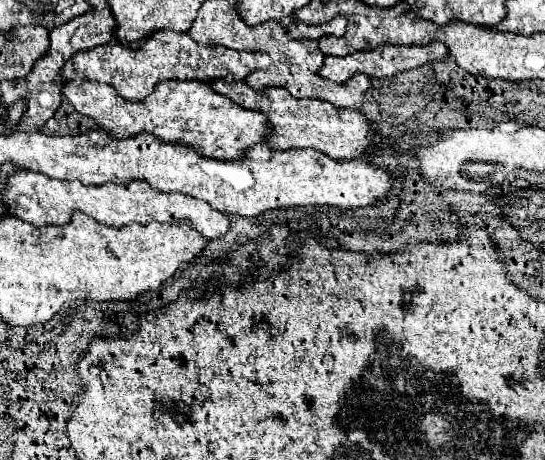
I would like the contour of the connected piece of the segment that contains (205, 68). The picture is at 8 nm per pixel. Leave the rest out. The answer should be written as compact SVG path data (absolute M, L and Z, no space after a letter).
M161 29L151 33L145 46L137 52L129 50L127 46L109 42L103 46L95 46L91 50L77 52L65 64L65 78L87 78L111 84L125 100L139 102L143 100L161 80L215 80L225 78L231 74L235 80L243 80L253 70L267 66L271 60L267 54L259 52L237 52L225 46L215 44L199 44L191 40L187 32Z

